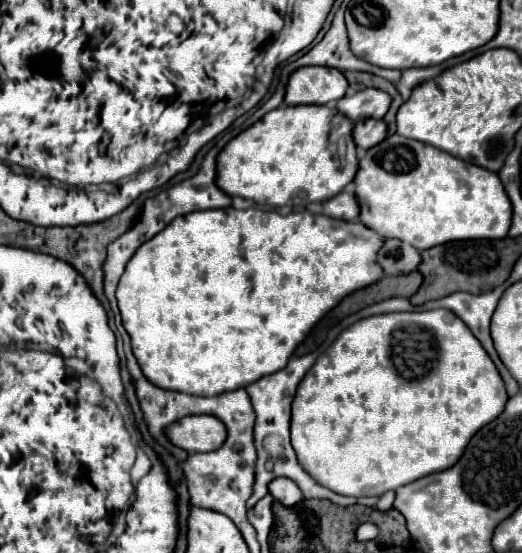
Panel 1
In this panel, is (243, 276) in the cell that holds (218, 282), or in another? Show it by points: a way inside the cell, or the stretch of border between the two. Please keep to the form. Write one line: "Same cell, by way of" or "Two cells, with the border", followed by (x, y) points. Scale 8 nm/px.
Same cell, by way of (231, 280)

